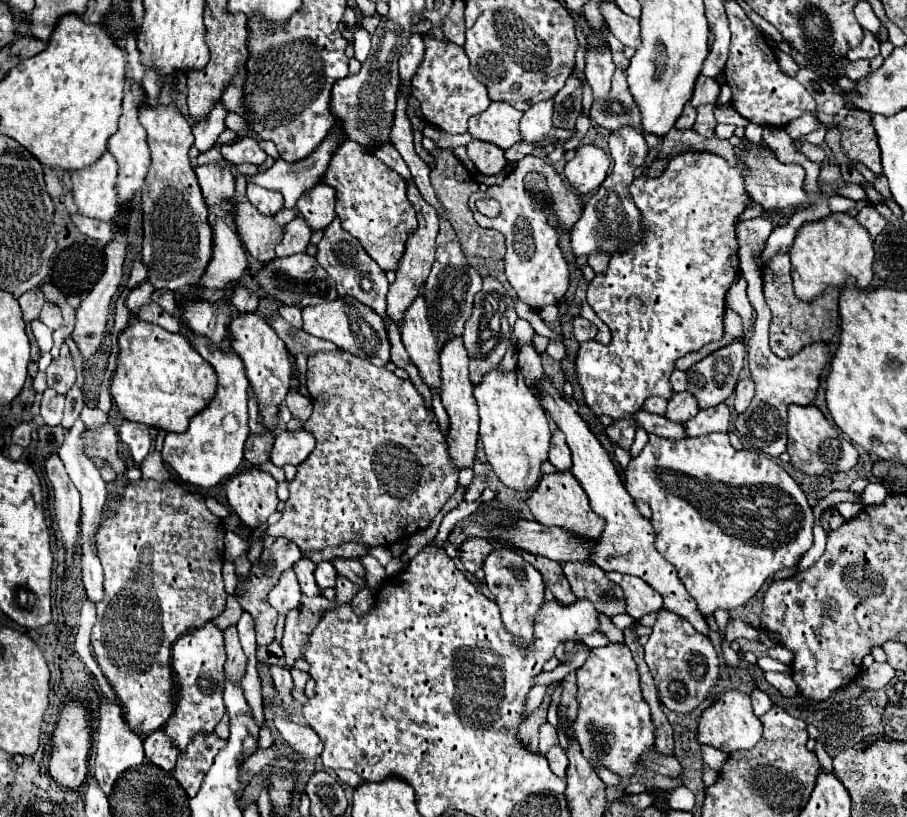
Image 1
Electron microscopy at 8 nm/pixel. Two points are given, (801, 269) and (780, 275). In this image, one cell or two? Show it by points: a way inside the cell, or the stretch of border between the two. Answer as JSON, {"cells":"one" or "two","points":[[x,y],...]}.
{"cells":"two","points":[[789,253],[793,289],[800,300],[804,302],[814,301],[820,294],[824,293],[824,290],[829,289],[830,286],[840,289]]}

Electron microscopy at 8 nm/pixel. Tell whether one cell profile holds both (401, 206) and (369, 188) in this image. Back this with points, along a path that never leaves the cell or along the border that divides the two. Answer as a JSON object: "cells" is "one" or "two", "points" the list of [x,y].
{"cells":"one","points":[[383,212]]}

